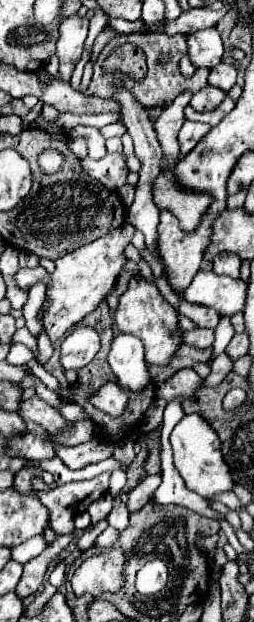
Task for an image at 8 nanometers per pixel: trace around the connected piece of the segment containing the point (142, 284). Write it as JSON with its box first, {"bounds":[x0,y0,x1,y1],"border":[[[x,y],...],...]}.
{"bounds":[114,277,182,365],"border":[[[132,277],[128,281],[128,289],[122,293],[116,313],[114,313],[114,323],[122,333],[132,333],[136,335],[146,349],[146,361],[156,363],[156,365],[166,365],[174,351],[182,345],[178,337],[178,317],[174,307],[158,293],[154,283],[142,279],[142,277]]]}

